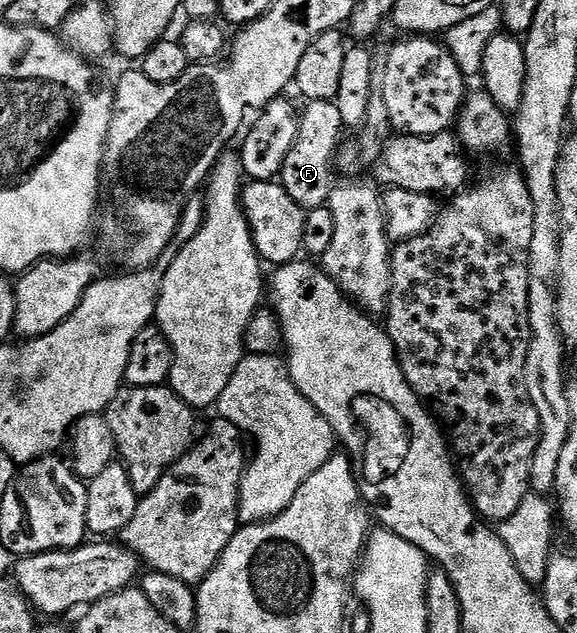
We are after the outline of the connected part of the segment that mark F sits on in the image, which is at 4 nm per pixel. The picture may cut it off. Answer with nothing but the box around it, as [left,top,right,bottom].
[279,101,346,212]

